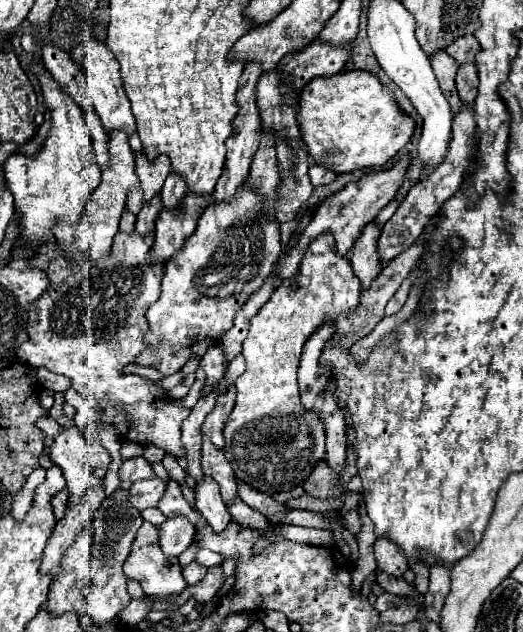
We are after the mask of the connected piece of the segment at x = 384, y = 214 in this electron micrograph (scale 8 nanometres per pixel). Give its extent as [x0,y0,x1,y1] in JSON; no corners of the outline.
[375,200,400,228]

